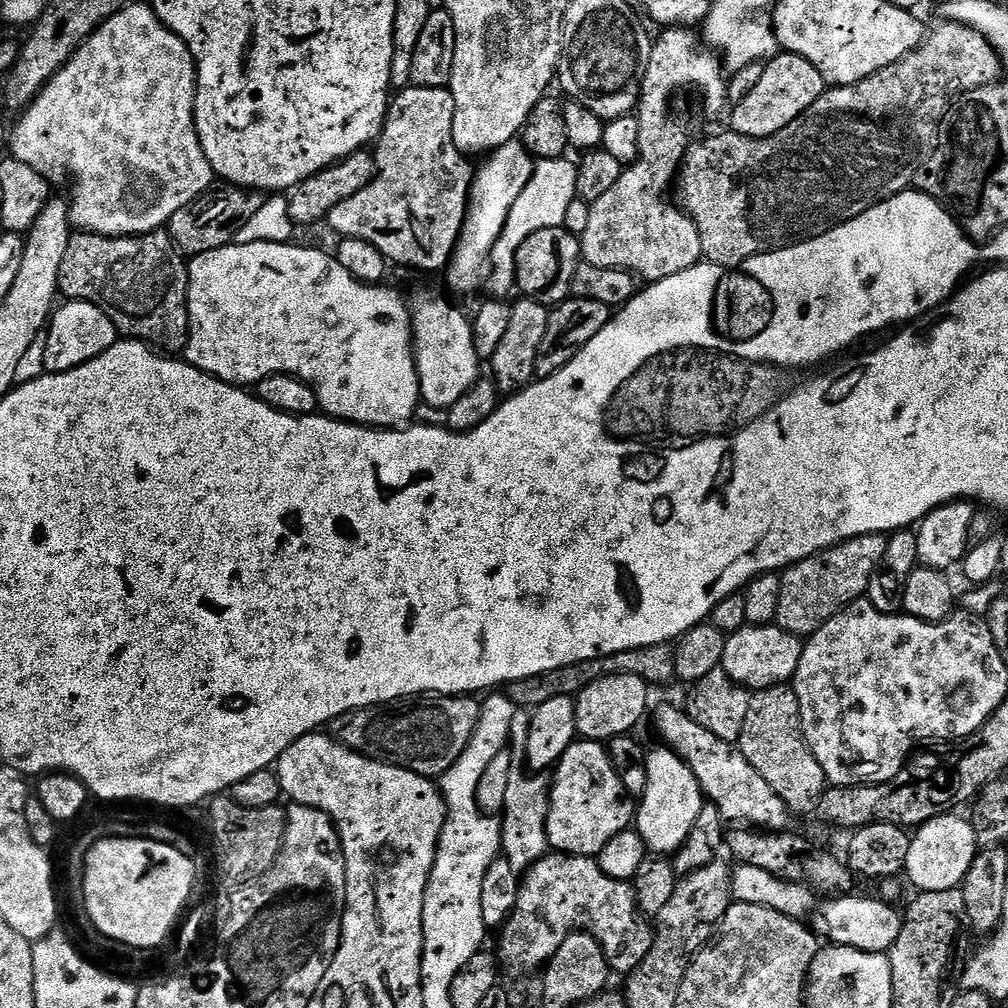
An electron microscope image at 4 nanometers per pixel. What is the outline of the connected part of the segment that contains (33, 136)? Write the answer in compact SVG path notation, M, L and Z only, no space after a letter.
M130 2L108 20L102 21L94 30L94 34L80 45L79 50L49 78L31 103L19 113L20 121L16 125L13 123L10 128L10 156L18 162L26 162L26 166L49 178L55 177L55 172L69 172L72 175L70 220L77 229L95 232L98 236L143 236L146 232L163 229L168 219L178 214L178 210L182 210L182 206L194 202L213 187L214 173L210 162L204 157L205 145L196 130L197 103L196 60L192 51L182 38L178 38L178 34L171 32L161 22L151 3Z

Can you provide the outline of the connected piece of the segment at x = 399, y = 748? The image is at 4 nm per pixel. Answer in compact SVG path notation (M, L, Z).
M418 696L399 701L391 706L385 707L377 716L372 716L368 720L368 729L360 732L356 740L367 755L376 758L383 758L389 764L399 764L402 768L410 768L414 772L421 774L443 774L451 768L452 763L463 755L470 738L476 729L476 723L480 720L482 711L479 703L475 704L475 699L462 696Z

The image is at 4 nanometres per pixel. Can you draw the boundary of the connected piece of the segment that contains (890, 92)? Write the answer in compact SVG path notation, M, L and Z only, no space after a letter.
M940 22L936 29L929 31L916 49L907 53L898 61L878 69L876 73L870 74L864 81L856 84L860 87L860 110L818 110L814 105L809 106L802 115L790 126L778 130L778 134L767 136L766 138L754 138L753 136L740 136L738 133L725 130L721 136L712 136L709 140L704 140L701 144L693 143L685 152L682 163L678 168L678 184L680 180L680 200L679 207L687 212L688 217L698 226L698 238L702 238L703 259L710 264L721 264L723 268L739 266L752 256L758 256L762 252L770 252L778 248L783 248L793 241L800 242L810 240L814 236L820 236L823 232L829 232L837 224L852 220L855 216L861 216L867 208L873 208L881 200L889 200L891 196L897 196L900 192L909 187L910 180L907 180L908 171L920 159L920 152L931 145L931 139L934 136L934 130L939 128L944 117L946 108L945 101L959 96L961 92L969 92L975 88L981 88L987 84L995 84L1001 79L1002 63L998 55L992 49L991 45L985 40L982 34L969 28L966 25Z

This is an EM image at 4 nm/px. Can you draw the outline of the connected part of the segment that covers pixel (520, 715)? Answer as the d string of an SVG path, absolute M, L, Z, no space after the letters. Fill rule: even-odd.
M517 709L510 722L508 734L510 772L504 809L500 816L501 845L506 847L508 865L516 874L522 874L529 870L533 863L539 861L550 850L547 823L551 804L552 778L549 773L528 773L527 757L530 720L531 711L529 709Z

